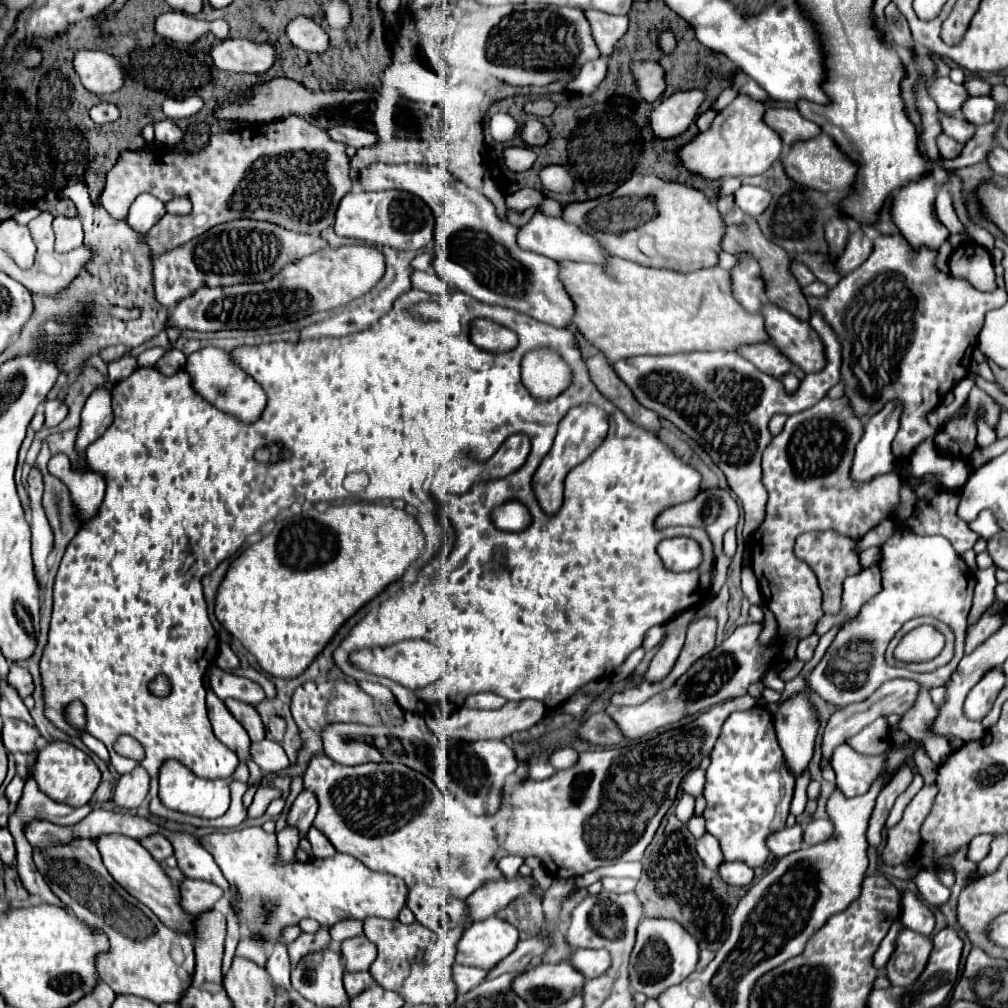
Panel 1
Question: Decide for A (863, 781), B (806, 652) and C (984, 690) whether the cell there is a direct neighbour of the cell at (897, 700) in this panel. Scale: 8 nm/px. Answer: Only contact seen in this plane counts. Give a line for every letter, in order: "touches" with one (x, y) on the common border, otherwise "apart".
A: touches (836, 747)
B: apart
C: apart

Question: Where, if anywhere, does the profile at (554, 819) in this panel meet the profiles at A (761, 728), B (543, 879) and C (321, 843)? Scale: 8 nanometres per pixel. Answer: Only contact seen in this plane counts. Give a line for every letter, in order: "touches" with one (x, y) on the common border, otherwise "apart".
A: touches (724, 723)
B: touches (542, 862)
C: touches (325, 836)

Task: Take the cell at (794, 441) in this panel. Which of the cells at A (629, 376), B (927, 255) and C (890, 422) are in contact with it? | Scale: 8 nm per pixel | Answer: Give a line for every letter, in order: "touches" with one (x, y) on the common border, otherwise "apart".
A: touches (764, 488)
B: touches (851, 408)
C: touches (852, 459)

